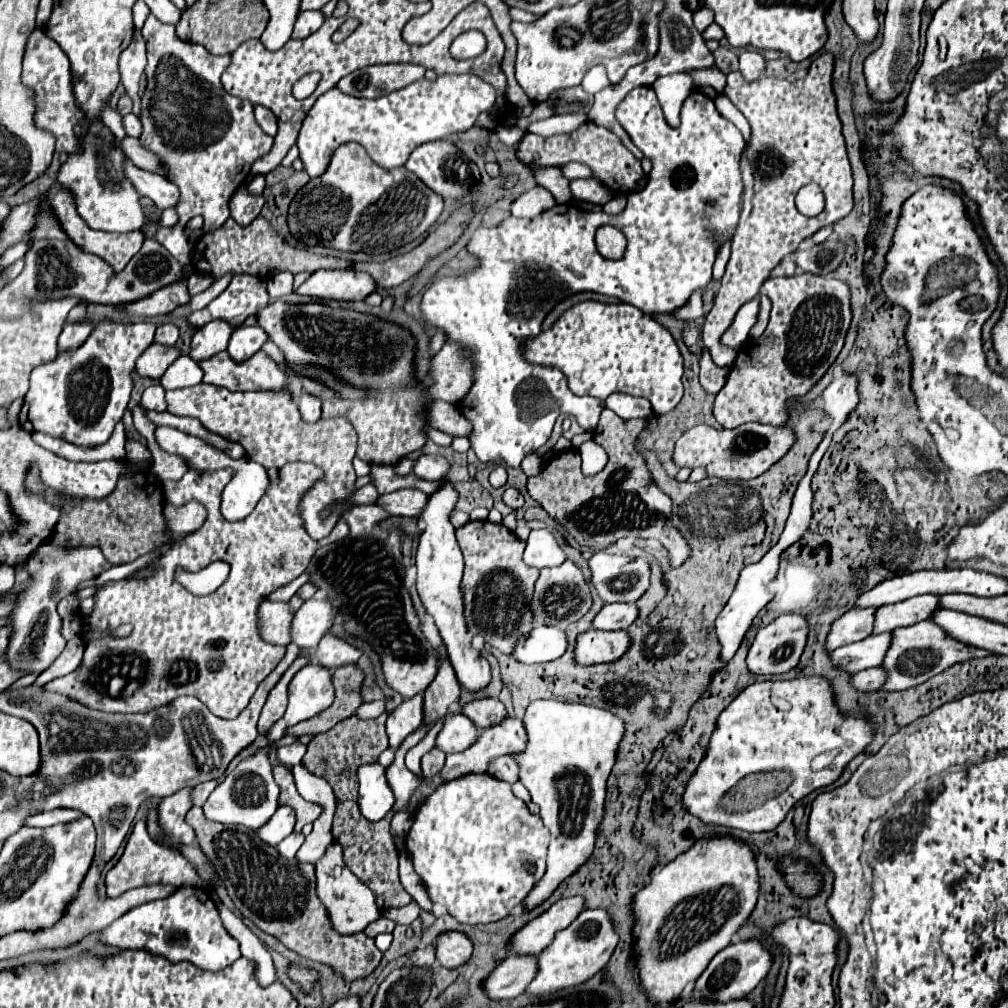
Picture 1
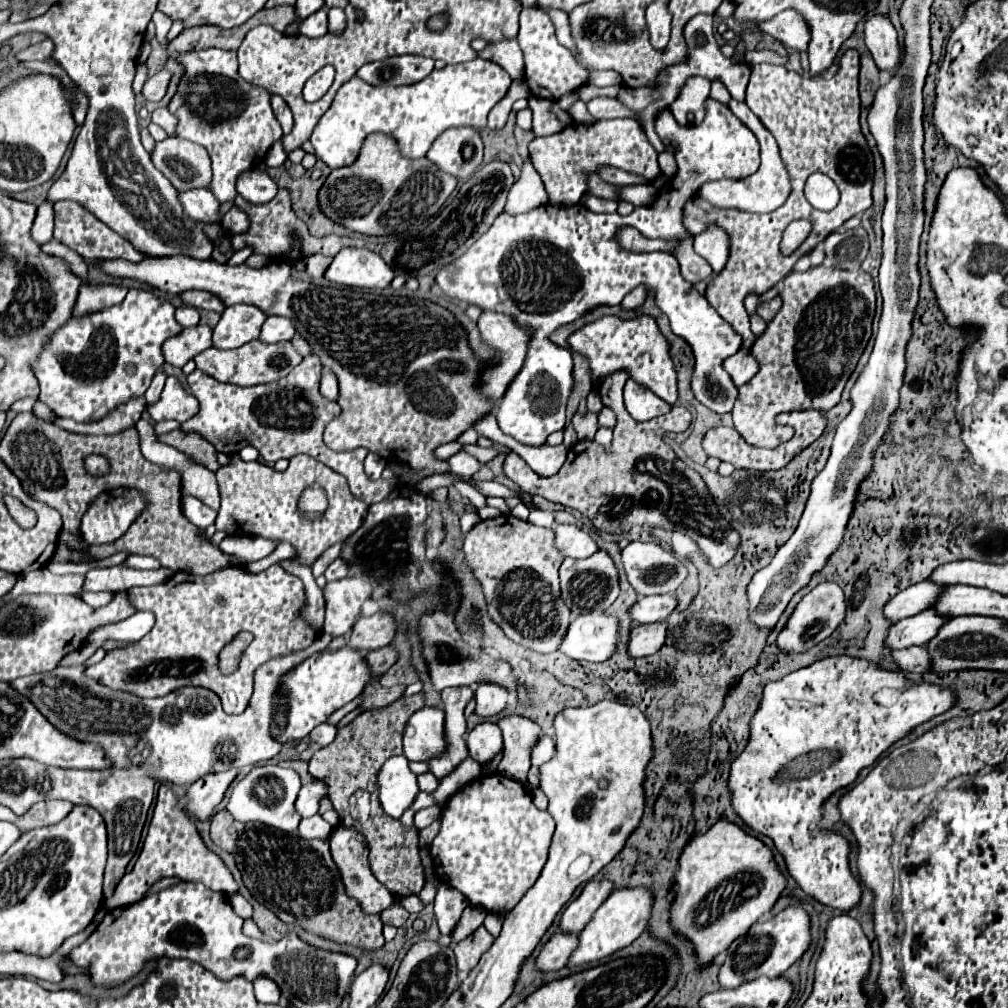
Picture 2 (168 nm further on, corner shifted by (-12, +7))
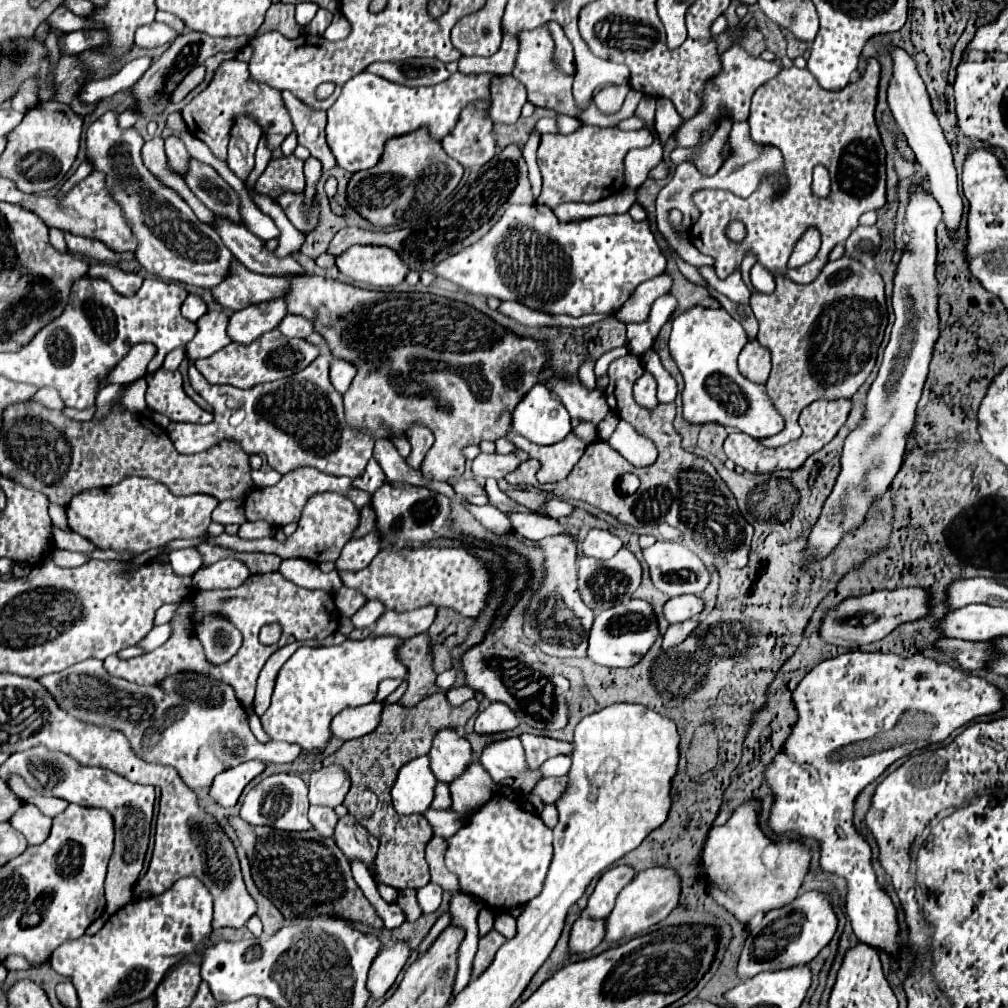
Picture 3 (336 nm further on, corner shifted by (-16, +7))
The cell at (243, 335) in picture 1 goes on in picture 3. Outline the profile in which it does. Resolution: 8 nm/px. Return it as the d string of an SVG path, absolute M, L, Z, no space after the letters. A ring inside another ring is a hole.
M288 314L282 324L278 326L278 330L284 336L296 336L296 338L308 338L314 332L314 326L310 320L306 320L304 316L296 316L296 314Z

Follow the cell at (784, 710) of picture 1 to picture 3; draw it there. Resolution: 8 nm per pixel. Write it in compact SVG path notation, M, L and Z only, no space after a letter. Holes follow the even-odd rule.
M854 650L854 652L846 652L842 656L824 660L822 664L818 664L798 684L792 698L800 718L794 724L788 742L784 744L786 752L780 752L776 760L766 768L766 780L772 784L776 792L770 828L774 830L774 834L796 830L798 836L814 838L820 842L822 870L834 872L846 878L848 882L846 908L848 908L848 916L850 916L856 938L888 954L892 960L898 960L900 928L898 928L896 906L892 904L890 896L878 886L876 874L872 868L872 850L854 826L852 818L854 818L856 796L868 784L872 784L880 774L884 774L884 770L896 760L910 756L914 750L922 750L932 744L942 744L954 730L970 724L974 718L988 716L1002 710L1004 692L998 692L998 688L990 684L986 678L970 676L962 668L936 662L934 658L926 658L922 654L916 654L912 658L902 658L896 654L884 654L884 652L870 654L870 652ZM916 670L920 670L922 676L916 676ZM916 710L930 716L932 728L928 730L928 740L920 734L914 734L914 730L904 732L906 738L900 732L898 734L894 732L902 720L902 714L916 712Z

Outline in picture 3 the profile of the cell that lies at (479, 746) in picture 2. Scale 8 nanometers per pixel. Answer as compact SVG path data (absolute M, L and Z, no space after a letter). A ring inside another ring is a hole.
M508 738L502 742L494 742L484 748L482 766L494 778L494 782L502 782L504 778L512 778L518 784L520 794L530 794L536 780L542 780L540 768L530 770L524 762L524 748L518 738Z

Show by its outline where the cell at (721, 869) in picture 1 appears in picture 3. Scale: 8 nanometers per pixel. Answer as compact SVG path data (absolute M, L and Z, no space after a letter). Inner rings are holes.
M742 804L722 826L712 826L704 844L702 868L708 874L708 892L740 922L748 924L758 912L790 904L798 896L810 866L810 850L796 840L770 840L760 828L760 804Z

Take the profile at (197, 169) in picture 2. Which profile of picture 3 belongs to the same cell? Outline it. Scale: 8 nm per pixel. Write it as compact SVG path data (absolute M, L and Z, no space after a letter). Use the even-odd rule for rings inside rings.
M192 160L186 184L212 212L220 212L220 216L228 216L230 220L236 220L236 224L244 224L240 216L240 196L212 166Z

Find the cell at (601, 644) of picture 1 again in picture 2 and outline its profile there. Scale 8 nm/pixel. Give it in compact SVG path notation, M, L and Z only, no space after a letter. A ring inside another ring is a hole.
M666 622L646 624L646 626L634 626L630 630L630 640L626 646L626 652L634 658L638 656L650 656L660 650L666 636Z

